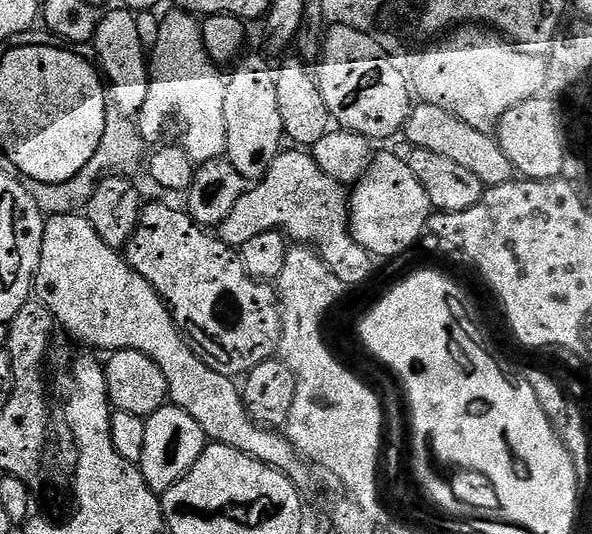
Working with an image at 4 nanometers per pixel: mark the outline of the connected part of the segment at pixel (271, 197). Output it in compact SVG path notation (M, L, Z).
M304 149L281 150L269 171L261 177L255 185L249 186L244 196L234 205L230 217L222 221L218 228L218 237L228 247L239 249L246 245L246 241L254 241L267 231L281 231L289 240L297 244L315 245L319 255L326 265L335 273L345 285L364 283L372 271L373 256L356 243L350 230L350 191L345 184L339 183L333 177L328 177L312 159L311 154Z

